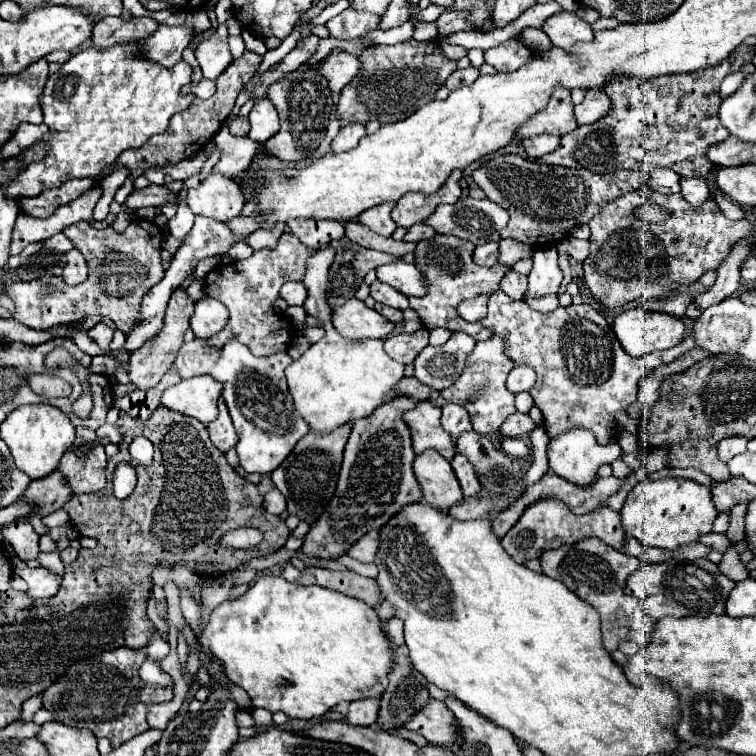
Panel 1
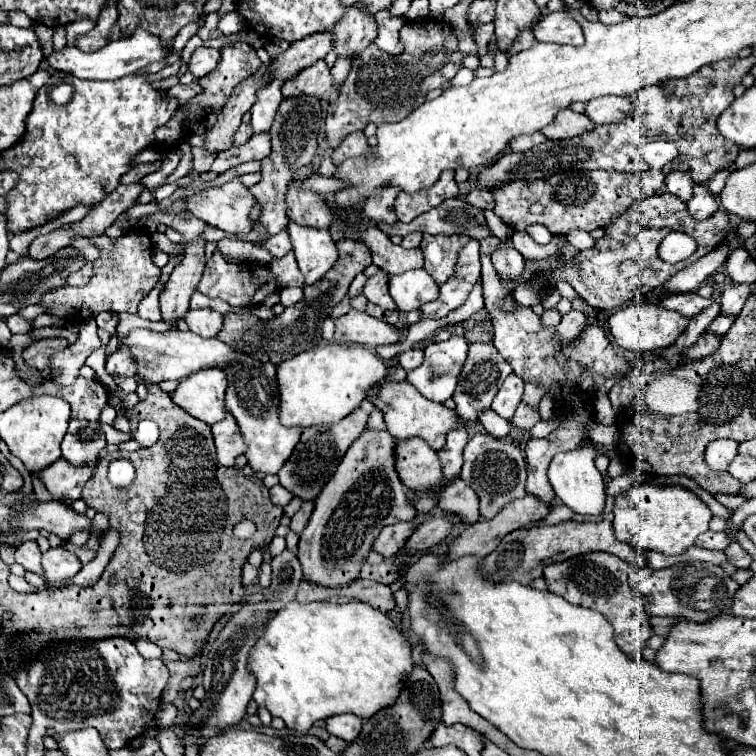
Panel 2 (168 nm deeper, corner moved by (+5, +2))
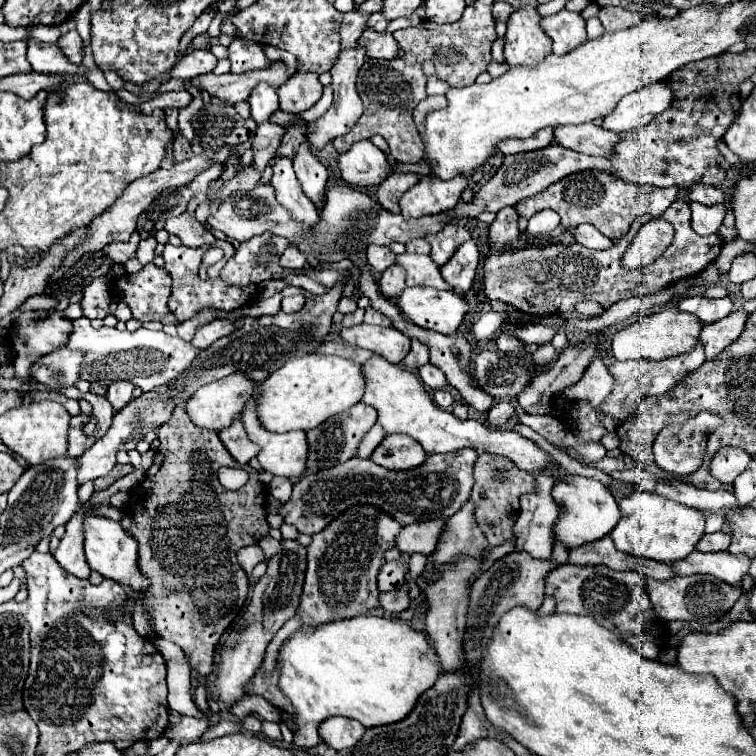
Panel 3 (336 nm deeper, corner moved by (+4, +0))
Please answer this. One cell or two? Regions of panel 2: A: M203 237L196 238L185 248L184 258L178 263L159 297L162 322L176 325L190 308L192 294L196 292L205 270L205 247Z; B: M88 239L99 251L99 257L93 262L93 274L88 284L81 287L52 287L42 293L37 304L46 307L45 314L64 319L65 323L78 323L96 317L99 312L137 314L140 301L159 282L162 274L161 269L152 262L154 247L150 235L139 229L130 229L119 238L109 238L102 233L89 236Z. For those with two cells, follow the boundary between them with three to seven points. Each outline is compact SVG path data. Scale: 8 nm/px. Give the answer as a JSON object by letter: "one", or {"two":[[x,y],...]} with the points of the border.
{"A":"one","B":"one"}

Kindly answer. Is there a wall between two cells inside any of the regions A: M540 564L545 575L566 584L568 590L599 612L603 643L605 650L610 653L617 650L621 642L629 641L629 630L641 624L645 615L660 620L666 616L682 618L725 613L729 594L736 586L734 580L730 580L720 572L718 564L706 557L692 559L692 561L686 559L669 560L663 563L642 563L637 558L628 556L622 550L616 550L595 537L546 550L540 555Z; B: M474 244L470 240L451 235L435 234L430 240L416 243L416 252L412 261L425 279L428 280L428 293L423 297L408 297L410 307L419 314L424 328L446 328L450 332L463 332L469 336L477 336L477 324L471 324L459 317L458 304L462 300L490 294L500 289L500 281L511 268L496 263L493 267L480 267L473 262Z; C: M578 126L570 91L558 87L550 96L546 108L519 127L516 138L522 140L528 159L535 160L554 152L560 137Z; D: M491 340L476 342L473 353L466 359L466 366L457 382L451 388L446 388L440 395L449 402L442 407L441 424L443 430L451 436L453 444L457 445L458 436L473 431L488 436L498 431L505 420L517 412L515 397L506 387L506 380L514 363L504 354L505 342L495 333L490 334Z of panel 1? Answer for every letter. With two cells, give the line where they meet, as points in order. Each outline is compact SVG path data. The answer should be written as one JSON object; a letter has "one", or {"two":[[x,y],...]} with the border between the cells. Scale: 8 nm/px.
{"A":{"two":[[641,562],[628,576],[623,590],[627,594],[633,595],[640,602],[646,614]]},"B":"one","C":{"two":[[559,137],[549,133],[540,133],[521,139]]},"D":{"two":[[449,401],[458,403],[468,413],[472,428]]}}

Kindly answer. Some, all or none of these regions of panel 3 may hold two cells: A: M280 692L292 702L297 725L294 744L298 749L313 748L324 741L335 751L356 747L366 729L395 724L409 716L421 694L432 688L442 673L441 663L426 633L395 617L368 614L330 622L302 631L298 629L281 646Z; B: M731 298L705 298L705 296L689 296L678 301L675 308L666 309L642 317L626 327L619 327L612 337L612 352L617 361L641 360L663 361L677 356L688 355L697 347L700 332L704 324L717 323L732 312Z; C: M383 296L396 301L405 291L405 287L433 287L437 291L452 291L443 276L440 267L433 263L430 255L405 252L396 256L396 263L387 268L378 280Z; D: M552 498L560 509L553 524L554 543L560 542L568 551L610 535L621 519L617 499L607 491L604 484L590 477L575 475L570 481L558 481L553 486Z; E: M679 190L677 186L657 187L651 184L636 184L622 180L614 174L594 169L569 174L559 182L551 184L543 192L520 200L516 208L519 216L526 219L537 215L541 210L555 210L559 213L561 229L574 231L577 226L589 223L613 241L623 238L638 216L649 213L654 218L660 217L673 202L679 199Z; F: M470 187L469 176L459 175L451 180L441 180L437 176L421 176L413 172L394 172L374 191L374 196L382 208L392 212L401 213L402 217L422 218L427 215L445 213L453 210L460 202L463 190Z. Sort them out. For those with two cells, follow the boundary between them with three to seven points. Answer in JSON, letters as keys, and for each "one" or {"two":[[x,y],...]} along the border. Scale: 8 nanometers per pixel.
{"A":{"two":[[365,729],[356,719],[332,715],[317,727],[317,735],[322,740]]},"B":{"two":[[674,308],[690,312],[704,323]]},"C":{"two":[[395,263],[398,263],[405,271],[406,286]]},"D":"one","E":"one","F":{"two":[[422,176],[399,197],[398,206],[400,212]]}}

